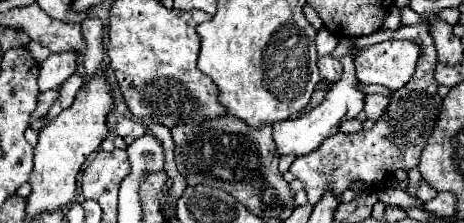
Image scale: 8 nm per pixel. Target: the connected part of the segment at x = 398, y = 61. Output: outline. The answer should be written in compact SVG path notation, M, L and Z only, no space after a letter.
M388 40L362 48L356 56L356 78L362 84L380 84L398 90L414 74L420 48L410 40Z

